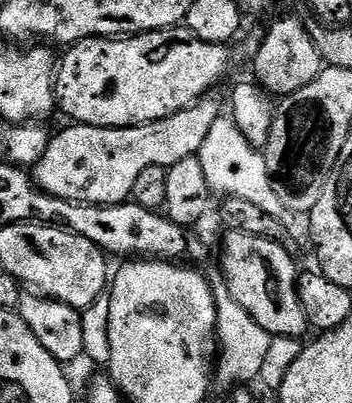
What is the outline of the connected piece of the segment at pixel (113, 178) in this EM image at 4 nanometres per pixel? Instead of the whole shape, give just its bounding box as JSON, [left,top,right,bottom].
[32,95,224,205]

